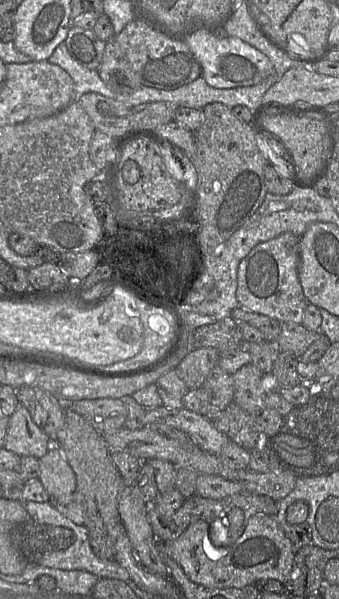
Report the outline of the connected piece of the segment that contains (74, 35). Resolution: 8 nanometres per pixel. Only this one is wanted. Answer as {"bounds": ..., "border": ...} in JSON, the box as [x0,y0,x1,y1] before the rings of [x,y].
{"bounds":[64,25,106,70],"border":[[[71,25],[64,42],[69,54],[78,63],[92,70],[98,69],[106,42],[100,40],[93,29]]]}

